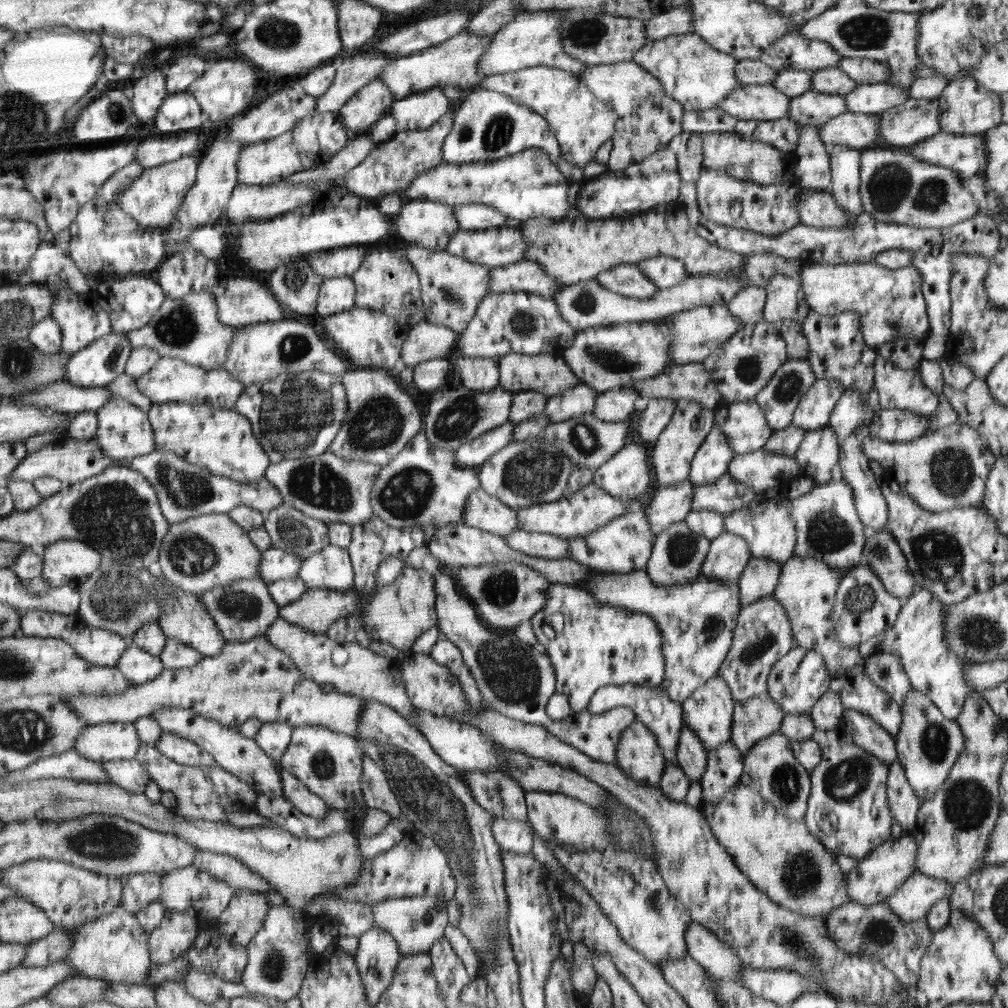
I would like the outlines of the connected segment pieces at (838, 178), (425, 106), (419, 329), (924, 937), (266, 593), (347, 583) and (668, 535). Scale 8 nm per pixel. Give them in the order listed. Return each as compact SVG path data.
M848 146L829 147L831 164L831 186L828 192L834 196L836 204L850 216L844 228L853 230L865 213L860 200L860 157L861 151Z
M442 88L426 89L410 97L395 100L389 112L396 117L398 130L419 131L430 128L441 116L450 110L450 98L447 98Z
M420 322L408 329L399 367L414 366L430 359L447 358L459 334L447 326Z
M848 901L827 914L826 927L828 935L836 941L838 947L846 953L862 953L880 961L896 975L902 987L913 987L918 981L920 959L924 957L924 951L933 939L933 932L928 928L926 918L902 922L896 914L892 914L892 910L884 901L873 905Z
M260 578L238 579L194 595L220 625L223 637L230 642L248 642L252 638L260 637L279 618L280 606L272 598L267 583Z
M332 544L303 560L297 576L307 590L324 588L345 591L353 588L356 578L350 551Z
M683 520L676 522L655 537L655 546L647 562L646 573L652 578L652 582L660 586L672 587L692 583L701 576L700 569L707 560L710 548L711 541L708 538L692 532Z

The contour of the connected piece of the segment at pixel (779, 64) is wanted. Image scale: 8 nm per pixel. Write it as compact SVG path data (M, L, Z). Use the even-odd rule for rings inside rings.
M798 32L788 33L763 51L759 60L776 71L815 71L838 67L841 56L820 40L808 40Z

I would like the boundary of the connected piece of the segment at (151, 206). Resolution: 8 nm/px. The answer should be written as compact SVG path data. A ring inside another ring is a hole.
M201 155L184 156L157 168L146 168L137 180L132 180L132 184L126 186L126 190L114 202L122 211L132 215L132 218L143 227L163 226L163 230L166 230L168 225L174 221L176 211L180 203L184 201L184 195L196 182L200 160Z

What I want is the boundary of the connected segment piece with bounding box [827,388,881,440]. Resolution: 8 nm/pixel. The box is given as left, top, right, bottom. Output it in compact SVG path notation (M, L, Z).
M874 388L868 394L868 400L864 400L860 393L853 389L844 390L842 397L838 399L838 403L830 415L827 426L836 432L840 440L852 435L852 431L856 427L866 426L869 428L872 419L874 419L874 413L878 413L881 408L876 396Z

